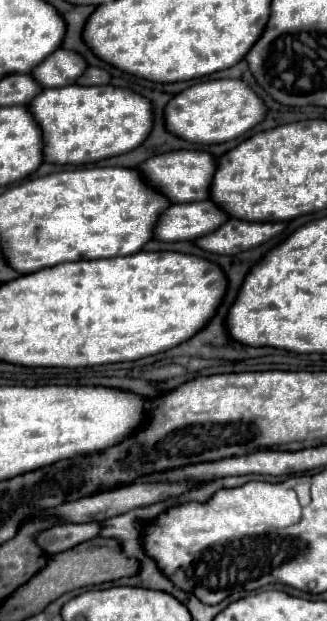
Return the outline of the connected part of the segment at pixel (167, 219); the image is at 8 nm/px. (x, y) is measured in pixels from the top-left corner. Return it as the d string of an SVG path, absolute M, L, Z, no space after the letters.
M211 200L171 204L159 222L155 224L155 240L159 242L181 242L195 240L217 230L229 216L217 208Z

